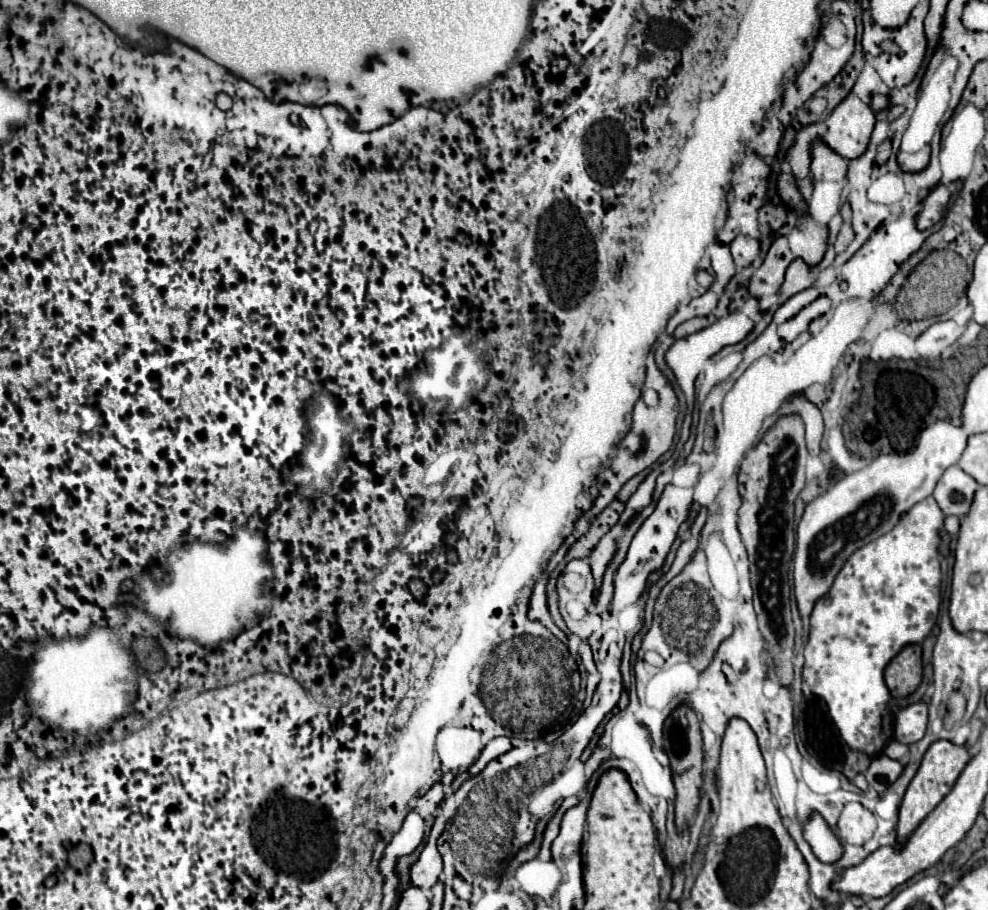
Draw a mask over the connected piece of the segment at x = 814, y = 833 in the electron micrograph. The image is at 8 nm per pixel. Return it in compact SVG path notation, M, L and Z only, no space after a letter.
M811 813L803 823L803 837L811 845L815 857L823 863L835 863L843 855L843 843L831 831L827 821L819 813Z

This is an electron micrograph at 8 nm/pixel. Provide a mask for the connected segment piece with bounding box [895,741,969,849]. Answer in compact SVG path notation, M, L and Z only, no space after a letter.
M935 741L927 749L927 753L925 753L925 757L923 757L913 781L909 783L909 787L905 791L905 799L901 801L901 807L899 807L897 845L895 845L895 849L901 849L903 843L909 839L909 835L919 827L919 823L941 803L941 799L951 791L951 787L955 785L957 777L961 775L963 767L967 763L969 763L967 747L957 747L957 745L949 743L949 741Z

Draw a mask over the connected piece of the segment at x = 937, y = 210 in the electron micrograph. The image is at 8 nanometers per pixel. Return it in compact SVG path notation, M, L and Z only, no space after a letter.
M943 185L935 187L935 189L923 199L923 203L921 203L923 209L921 209L919 217L917 217L917 227L919 227L919 231L925 231L925 229L933 227L933 225L943 217L947 203L949 203L949 191L947 191L947 187L943 187Z

